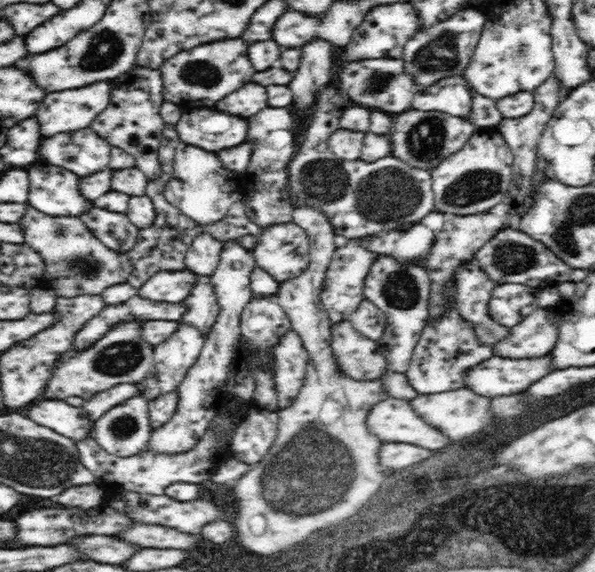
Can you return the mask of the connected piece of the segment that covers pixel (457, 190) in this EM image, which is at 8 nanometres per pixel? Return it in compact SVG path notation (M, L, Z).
M496 129L474 131L472 139L431 172L435 212L453 215L476 215L493 209L508 193L512 179L513 153Z

